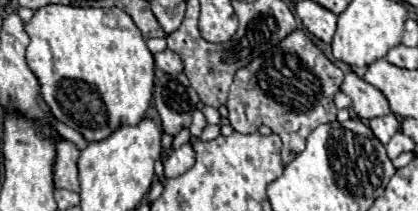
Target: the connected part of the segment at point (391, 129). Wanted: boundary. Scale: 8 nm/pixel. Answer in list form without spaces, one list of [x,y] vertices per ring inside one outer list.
[[[391,113],[391,115],[385,115],[385,117],[371,119],[371,121],[369,121],[369,127],[371,127],[373,135],[375,135],[383,145],[387,145],[387,141],[399,131],[399,121],[397,121],[397,117]]]

